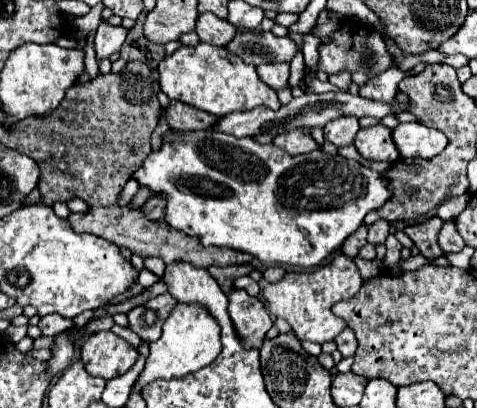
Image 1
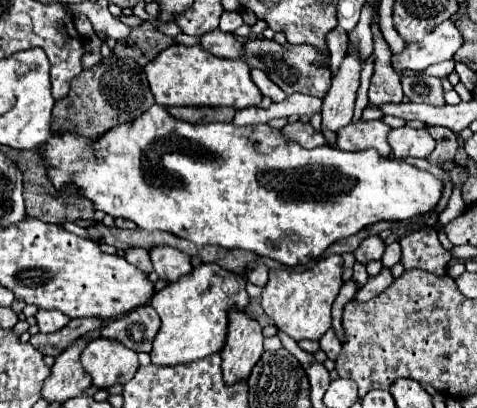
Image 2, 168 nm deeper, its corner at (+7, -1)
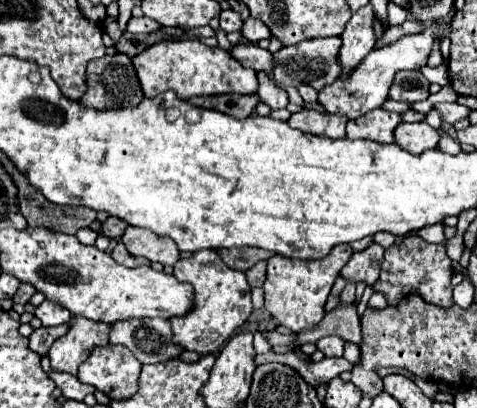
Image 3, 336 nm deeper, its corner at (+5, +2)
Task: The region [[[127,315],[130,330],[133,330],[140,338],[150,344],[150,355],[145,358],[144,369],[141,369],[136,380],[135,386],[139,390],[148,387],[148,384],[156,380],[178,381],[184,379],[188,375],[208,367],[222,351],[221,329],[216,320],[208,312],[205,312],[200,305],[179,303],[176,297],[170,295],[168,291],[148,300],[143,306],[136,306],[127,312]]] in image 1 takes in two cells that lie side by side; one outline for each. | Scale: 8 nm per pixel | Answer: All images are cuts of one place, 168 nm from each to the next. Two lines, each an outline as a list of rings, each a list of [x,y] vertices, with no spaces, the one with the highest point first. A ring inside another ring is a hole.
[[[166,291],[165,294],[148,300],[143,306],[136,306],[127,312],[130,330],[149,343],[158,340],[162,325],[168,316],[171,316],[172,310],[175,310],[178,303],[176,297]]]
[[[178,303],[168,316],[160,338],[149,343],[150,355],[145,358],[144,369],[136,380],[136,388],[141,390],[156,380],[181,380],[202,368],[208,367],[222,351],[221,329],[216,320],[200,305]]]

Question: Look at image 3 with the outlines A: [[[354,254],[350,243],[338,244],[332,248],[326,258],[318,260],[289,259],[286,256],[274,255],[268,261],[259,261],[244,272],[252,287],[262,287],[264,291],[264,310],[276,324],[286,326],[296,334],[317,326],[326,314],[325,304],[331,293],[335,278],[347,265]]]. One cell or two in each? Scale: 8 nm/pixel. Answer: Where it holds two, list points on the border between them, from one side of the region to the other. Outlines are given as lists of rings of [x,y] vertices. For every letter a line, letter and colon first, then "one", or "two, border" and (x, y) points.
A: two, border (266, 261), (265, 278), (262, 287)

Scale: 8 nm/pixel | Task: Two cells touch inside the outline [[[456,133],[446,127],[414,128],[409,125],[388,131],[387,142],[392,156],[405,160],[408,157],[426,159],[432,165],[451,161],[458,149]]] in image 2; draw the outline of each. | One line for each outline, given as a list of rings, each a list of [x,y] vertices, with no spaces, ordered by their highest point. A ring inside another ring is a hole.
[[[409,125],[392,128],[388,131],[387,142],[391,146],[392,156],[405,160],[408,157],[426,159],[433,153],[436,141],[430,135],[431,129],[414,128]]]
[[[432,126],[430,129],[430,135],[436,141],[436,147],[428,157],[429,162],[432,165],[438,165],[453,160],[458,149],[456,133],[446,127]]]

